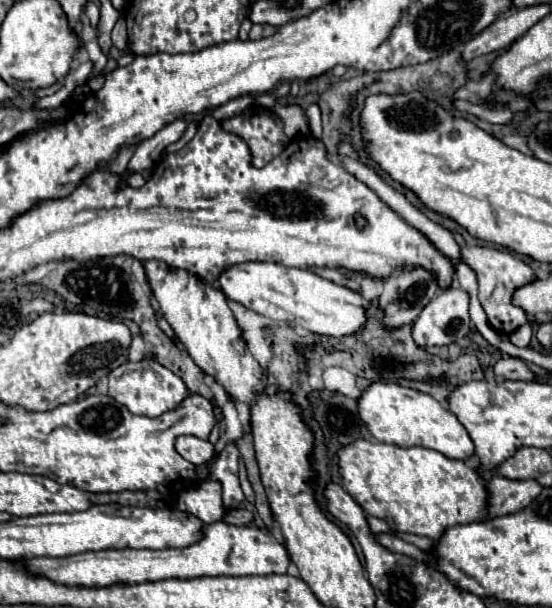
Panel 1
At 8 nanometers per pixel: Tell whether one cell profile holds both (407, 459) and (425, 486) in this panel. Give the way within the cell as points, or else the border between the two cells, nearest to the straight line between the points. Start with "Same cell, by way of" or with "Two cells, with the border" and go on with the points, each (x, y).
Same cell, by way of (413, 499), (427, 488)

